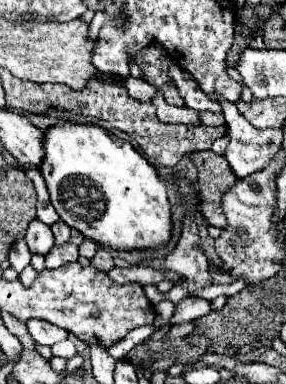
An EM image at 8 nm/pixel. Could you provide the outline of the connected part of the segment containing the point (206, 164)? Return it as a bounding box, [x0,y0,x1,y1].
[190,151,236,229]

